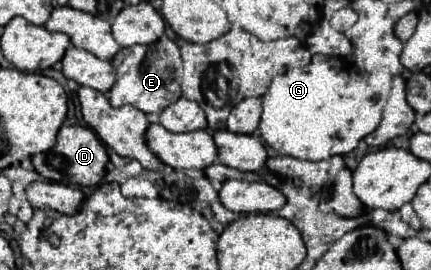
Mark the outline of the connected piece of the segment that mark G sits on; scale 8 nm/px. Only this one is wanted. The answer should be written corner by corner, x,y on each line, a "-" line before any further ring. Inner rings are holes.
331,60
311,62
307,66
277,74
265,96
259,130
263,140
279,154
323,160
335,154
347,154
377,130
383,118
383,106
391,92
389,74
369,74
353,68
335,66

